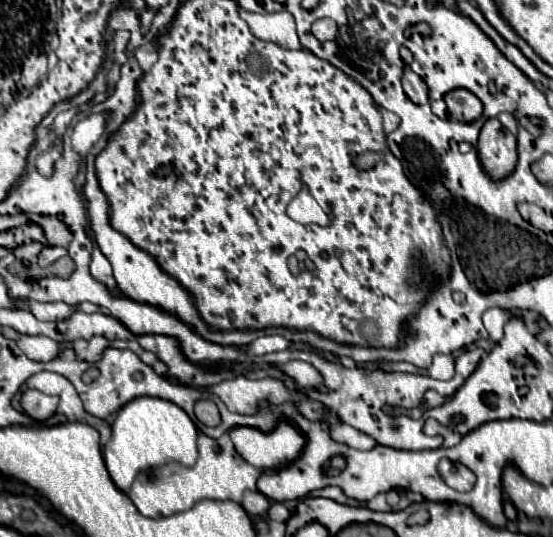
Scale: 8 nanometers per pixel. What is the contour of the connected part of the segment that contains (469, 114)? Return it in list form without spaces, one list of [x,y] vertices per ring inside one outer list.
[[[458,88],[444,96],[444,102],[448,104],[448,112],[458,122],[474,122],[482,116],[482,102],[468,90]]]

